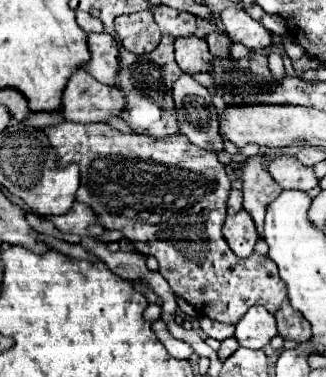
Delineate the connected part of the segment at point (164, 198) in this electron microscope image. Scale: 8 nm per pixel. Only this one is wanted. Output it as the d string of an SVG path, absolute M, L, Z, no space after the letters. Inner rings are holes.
M64 121L60 125L50 125L44 131L64 165L82 165L80 189L76 193L76 199L90 205L106 229L118 229L126 239L130 239L138 253L156 257L160 265L160 275L170 283L174 293L194 305L198 313L210 315L210 309L213 309L213 319L216 321L236 323L248 311L248 307L262 305L276 317L278 333L284 337L284 341L302 343L310 339L310 323L290 307L286 287L278 277L274 261L256 253L252 253L252 257L248 259L240 259L232 253L226 239L222 237L226 201L232 185L216 153L198 149L182 133L156 139L138 133L120 133L106 123L84 125Z

